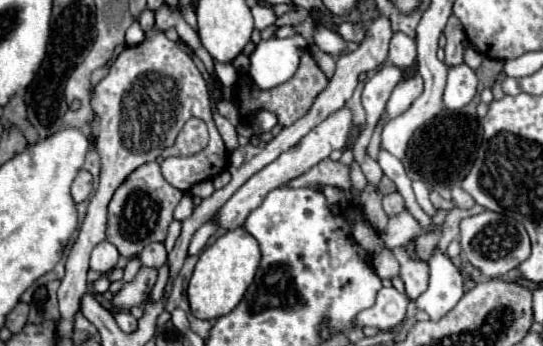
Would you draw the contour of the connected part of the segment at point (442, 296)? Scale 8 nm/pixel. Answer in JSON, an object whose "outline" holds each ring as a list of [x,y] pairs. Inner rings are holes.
{"outline":[[[438,249],[432,251],[428,265],[430,265],[430,285],[414,303],[418,309],[426,311],[430,319],[438,321],[448,311],[452,311],[466,293],[464,279],[458,267],[452,263],[452,259]]]}

